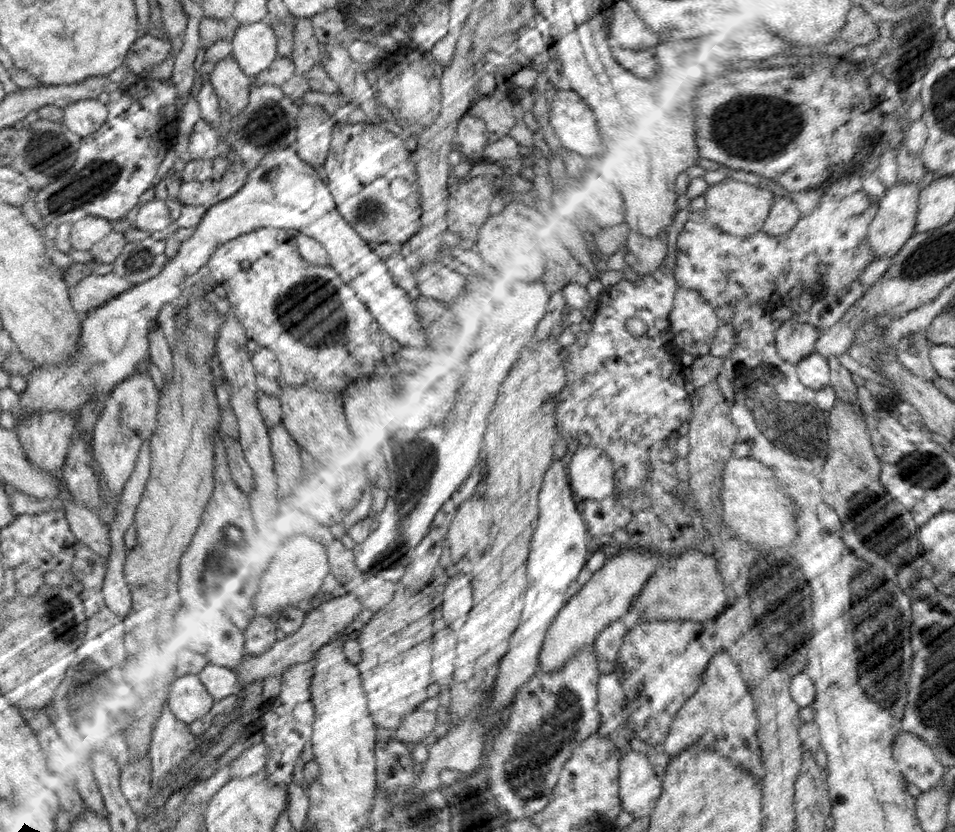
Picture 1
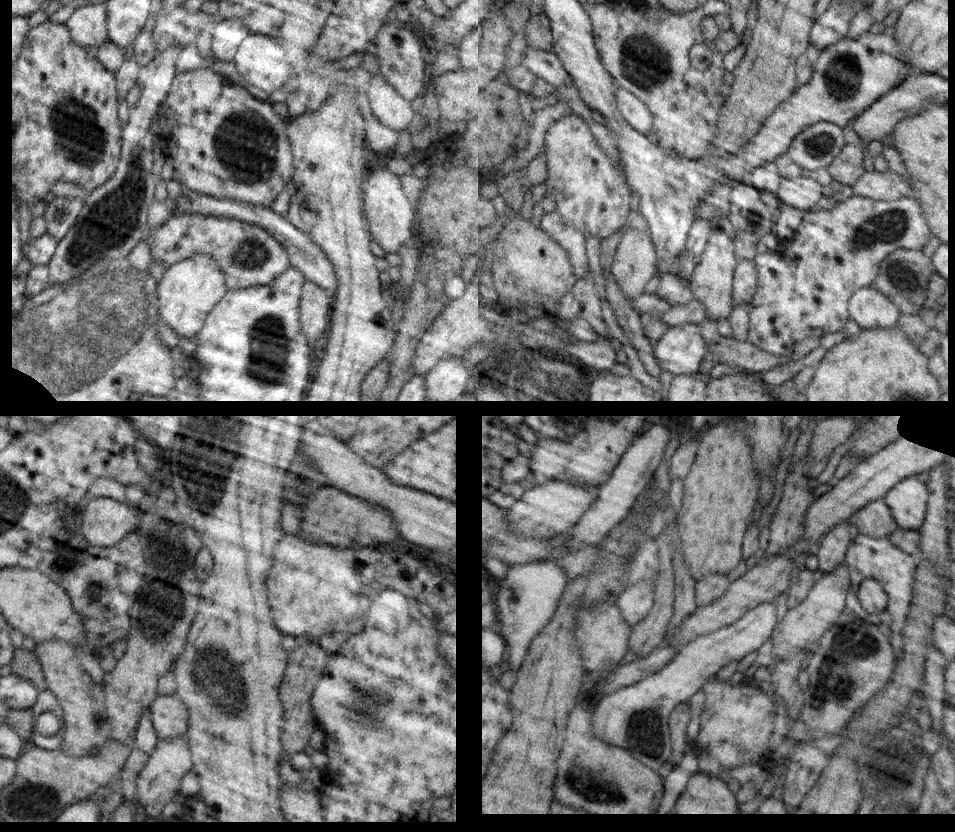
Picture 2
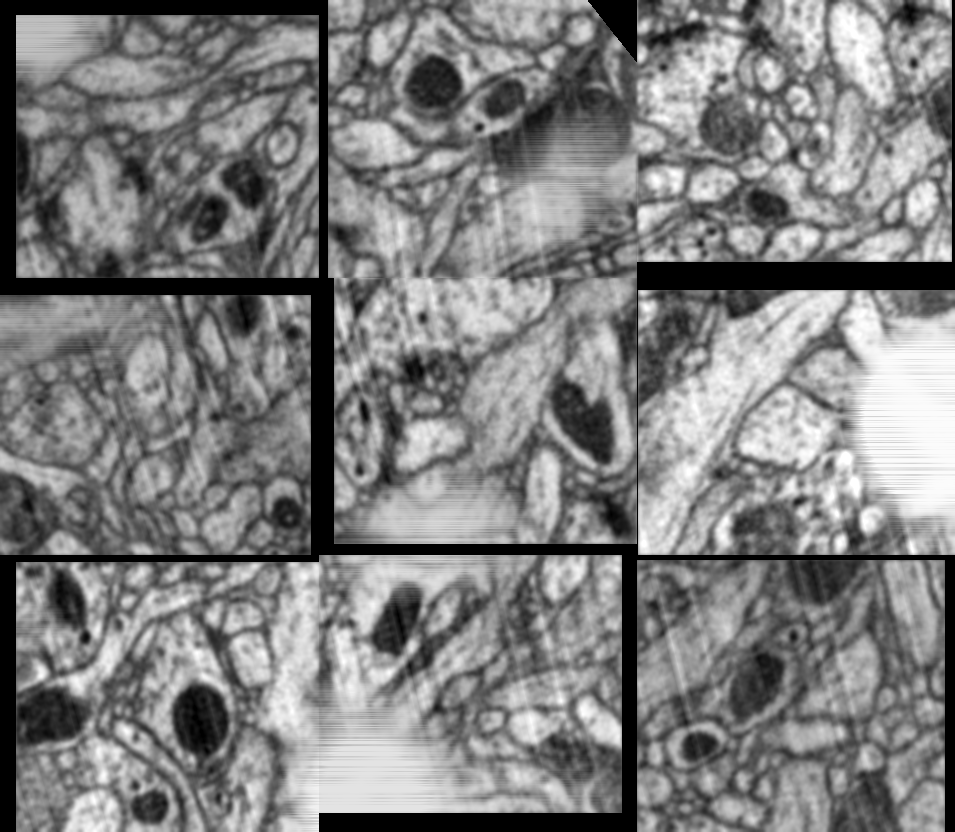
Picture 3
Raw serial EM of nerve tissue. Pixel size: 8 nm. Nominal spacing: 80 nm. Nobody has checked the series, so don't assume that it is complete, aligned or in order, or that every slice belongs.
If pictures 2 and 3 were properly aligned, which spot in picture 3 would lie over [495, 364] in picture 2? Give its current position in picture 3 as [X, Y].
[593, 750]

